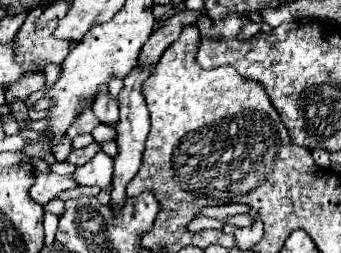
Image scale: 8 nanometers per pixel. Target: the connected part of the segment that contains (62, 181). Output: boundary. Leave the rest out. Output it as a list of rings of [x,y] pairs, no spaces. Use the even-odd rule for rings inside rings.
[[[35,171],[35,185],[29,189],[29,197],[35,201],[35,203],[41,203],[45,205],[47,201],[51,201],[53,197],[57,197],[61,191],[67,191],[67,189],[75,189],[77,183],[71,175],[55,175],[55,173],[39,173]]]

